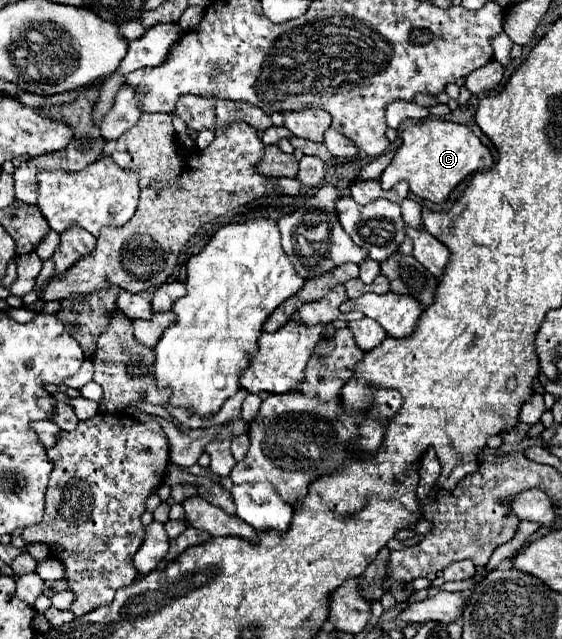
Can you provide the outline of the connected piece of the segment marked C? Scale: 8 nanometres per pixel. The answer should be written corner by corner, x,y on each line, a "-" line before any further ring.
427,118
419,124
405,120
403,134
401,134
401,146
397,154
393,156
391,164
385,168
381,176
381,186
385,190
393,188
397,182
405,180
409,184
409,190
421,198
435,204
441,204
449,198
451,190
469,174
477,170
485,170
493,166
493,156
487,146
481,144
481,140
467,128
455,122
445,122
439,118

